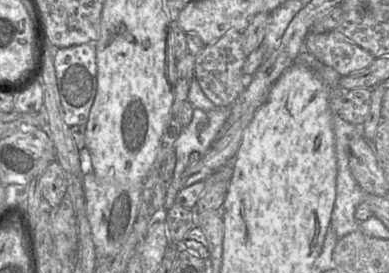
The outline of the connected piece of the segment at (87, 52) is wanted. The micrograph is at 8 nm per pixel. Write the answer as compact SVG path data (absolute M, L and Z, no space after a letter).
M87 43L59 48L54 57L54 69L64 122L69 127L85 125L97 90L95 46Z

